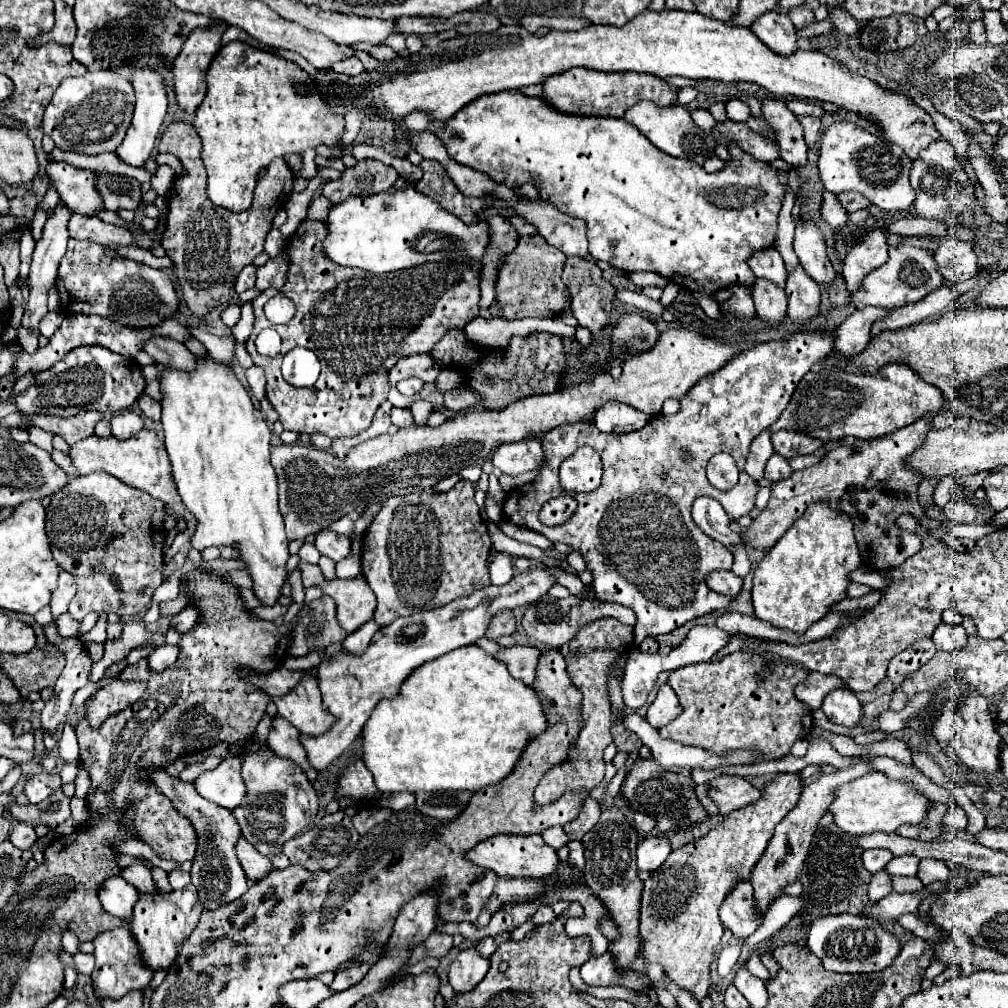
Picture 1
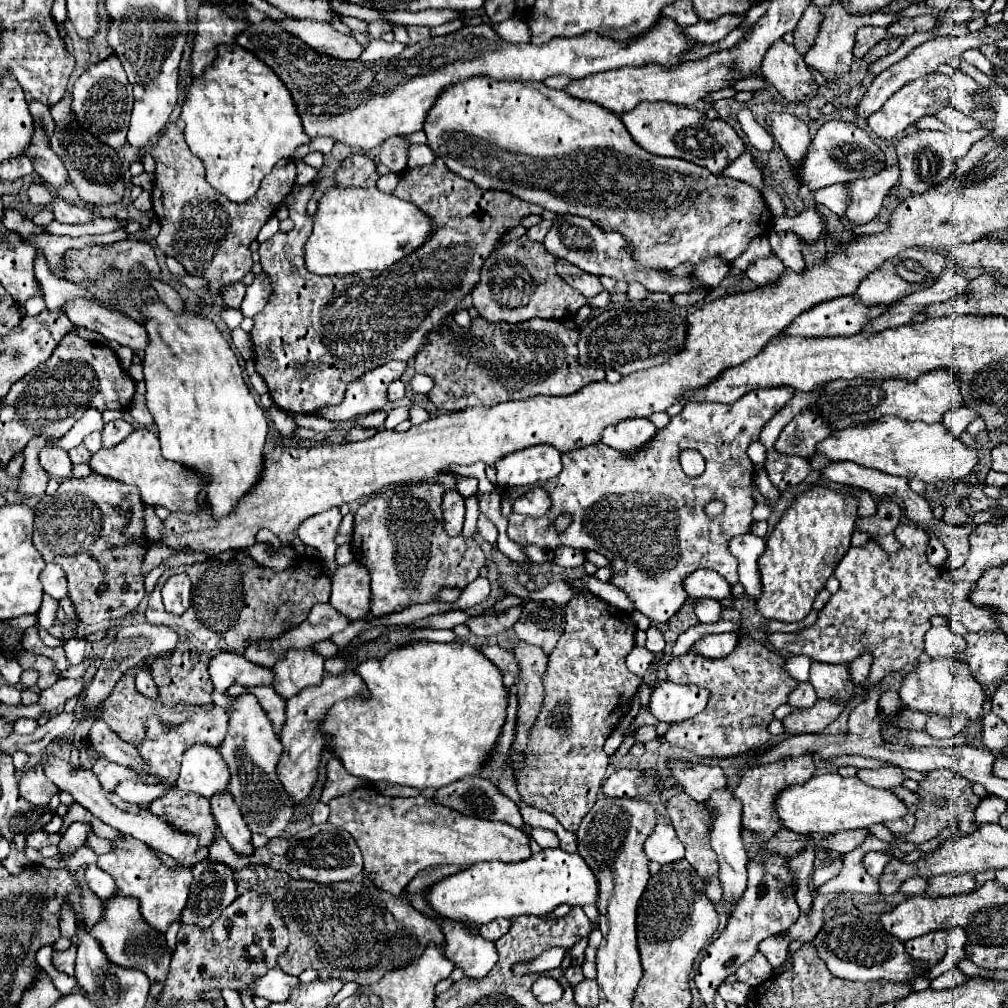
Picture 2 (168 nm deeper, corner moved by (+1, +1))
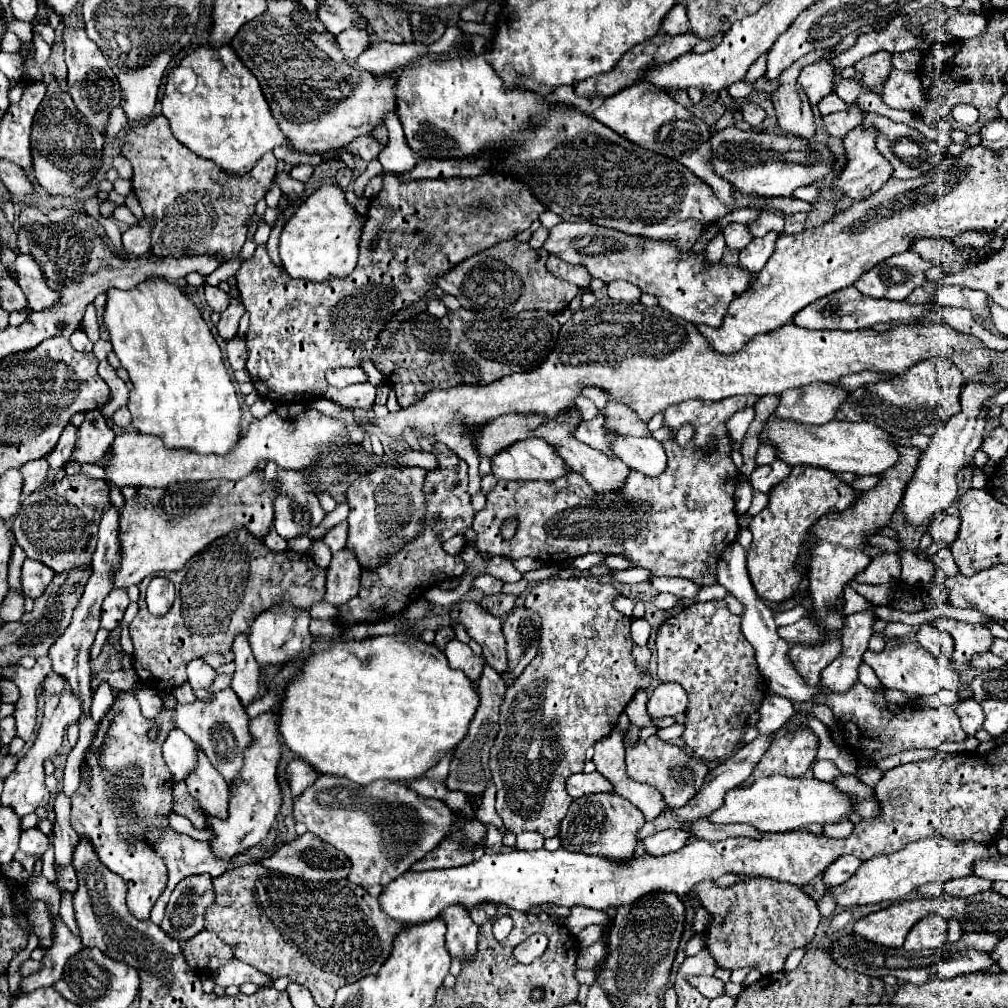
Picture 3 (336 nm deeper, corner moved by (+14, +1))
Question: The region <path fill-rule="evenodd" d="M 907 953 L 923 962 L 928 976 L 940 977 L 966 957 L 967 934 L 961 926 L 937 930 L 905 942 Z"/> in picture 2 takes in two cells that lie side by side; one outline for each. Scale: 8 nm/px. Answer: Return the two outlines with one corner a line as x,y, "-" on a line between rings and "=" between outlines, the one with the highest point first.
954,926
948,929
948,949
945,953
943,959
937,963
937,965
932,966
928,969
927,974
932,978
940,977
958,967
960,960
966,957
966,946
968,946
967,934
961,926
=
937,930
921,935
921,937
914,937
914,939
905,942
907,953
910,953
915,960
922,961
924,966
930,969
932,966
937,965
947,952
948,936
949,930

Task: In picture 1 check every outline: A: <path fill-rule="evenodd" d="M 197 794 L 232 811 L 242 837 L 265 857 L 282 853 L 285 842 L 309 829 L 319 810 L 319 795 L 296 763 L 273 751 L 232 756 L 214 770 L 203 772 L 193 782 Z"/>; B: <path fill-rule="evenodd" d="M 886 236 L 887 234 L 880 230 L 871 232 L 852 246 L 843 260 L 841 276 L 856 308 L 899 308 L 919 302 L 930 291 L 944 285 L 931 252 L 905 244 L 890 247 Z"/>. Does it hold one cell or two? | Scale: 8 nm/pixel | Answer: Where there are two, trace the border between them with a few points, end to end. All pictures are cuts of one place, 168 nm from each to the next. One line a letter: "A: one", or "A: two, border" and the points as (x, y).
A: two, border (241, 756), (240, 770), (246, 787), (246, 795), (233, 811)
B: two, border (889, 246), (887, 259), (861, 281), (860, 287), (851, 297)

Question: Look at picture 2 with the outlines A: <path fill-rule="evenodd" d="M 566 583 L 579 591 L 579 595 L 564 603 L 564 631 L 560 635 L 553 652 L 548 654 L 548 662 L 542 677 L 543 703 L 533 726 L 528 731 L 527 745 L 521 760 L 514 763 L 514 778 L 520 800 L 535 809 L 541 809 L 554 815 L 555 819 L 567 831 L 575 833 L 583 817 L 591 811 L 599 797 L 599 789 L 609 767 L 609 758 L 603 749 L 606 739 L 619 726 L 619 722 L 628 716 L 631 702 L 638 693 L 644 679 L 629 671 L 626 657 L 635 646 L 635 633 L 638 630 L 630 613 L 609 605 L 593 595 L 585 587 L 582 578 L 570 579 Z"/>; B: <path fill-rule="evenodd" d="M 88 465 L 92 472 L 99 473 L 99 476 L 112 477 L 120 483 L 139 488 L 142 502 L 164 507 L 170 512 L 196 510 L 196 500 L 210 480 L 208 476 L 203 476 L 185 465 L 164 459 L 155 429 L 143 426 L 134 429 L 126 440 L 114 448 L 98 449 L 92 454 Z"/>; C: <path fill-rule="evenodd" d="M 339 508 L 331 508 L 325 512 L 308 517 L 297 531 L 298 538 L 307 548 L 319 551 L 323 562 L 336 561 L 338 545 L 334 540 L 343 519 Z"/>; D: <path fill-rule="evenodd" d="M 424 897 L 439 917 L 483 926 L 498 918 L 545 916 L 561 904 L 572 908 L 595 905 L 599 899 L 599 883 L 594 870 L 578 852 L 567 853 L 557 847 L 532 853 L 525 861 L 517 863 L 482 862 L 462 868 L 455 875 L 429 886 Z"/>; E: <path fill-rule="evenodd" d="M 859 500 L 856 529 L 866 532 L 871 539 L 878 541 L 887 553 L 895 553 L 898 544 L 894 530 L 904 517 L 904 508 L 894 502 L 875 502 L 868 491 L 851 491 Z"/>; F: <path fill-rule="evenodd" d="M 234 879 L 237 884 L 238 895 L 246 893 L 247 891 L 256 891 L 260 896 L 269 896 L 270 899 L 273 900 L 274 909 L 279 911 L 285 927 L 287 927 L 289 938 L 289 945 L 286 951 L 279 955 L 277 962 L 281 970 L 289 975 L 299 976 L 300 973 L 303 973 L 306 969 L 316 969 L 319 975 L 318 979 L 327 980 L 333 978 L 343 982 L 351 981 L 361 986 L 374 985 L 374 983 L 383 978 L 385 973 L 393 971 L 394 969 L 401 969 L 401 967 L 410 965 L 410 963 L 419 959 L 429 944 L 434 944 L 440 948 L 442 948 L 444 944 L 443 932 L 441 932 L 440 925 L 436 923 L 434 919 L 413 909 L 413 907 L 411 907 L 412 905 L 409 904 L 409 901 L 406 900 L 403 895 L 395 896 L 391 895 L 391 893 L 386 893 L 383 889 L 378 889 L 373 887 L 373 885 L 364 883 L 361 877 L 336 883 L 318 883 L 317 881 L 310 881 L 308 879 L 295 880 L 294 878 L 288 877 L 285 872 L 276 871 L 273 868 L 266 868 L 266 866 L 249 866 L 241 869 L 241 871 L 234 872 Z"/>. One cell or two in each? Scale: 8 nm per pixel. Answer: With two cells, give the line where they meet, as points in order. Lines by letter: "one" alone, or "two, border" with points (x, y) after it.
A: one
B: one
C: one
D: one
E: two, border (876, 502), (874, 514), (865, 518), (858, 518)
F: one

